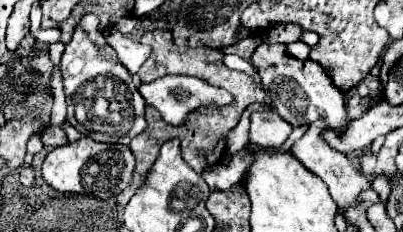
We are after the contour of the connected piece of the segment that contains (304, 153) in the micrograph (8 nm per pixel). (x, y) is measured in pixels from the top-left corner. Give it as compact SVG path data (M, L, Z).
M317 120L313 126L307 128L307 132L297 140L293 142L293 146L289 148L289 152L309 170L313 172L315 176L319 176L327 188L329 188L329 194L331 198L337 202L337 206L351 206L351 204L357 204L357 198L361 194L361 190L369 188L371 182L351 164L351 160L339 152L339 150L333 150L325 140L323 140L323 130L325 130L325 121Z

